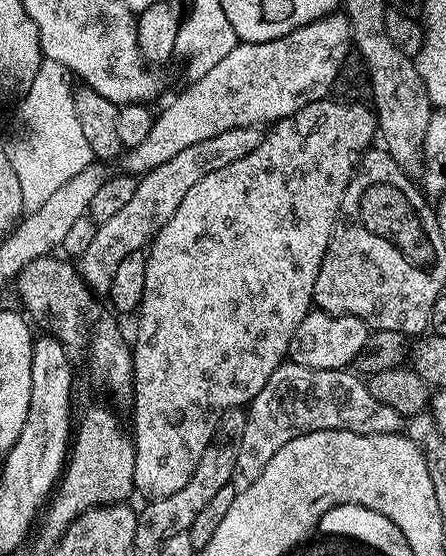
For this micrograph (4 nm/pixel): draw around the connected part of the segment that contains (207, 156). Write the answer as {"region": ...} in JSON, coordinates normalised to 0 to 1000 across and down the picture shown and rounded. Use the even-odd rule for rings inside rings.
{"region":[[[587,228],[509,232],[502,239],[484,239],[484,246],[466,246],[466,254],[422,261],[422,268],[395,275],[386,290],[368,290],[368,297],[350,297],[350,304],[330,308],[309,322],[305,347],[289,358],[287,369],[276,369],[260,385],[242,390],[242,397],[222,401],[206,442],[188,457],[173,460],[170,478],[184,507],[213,532],[244,532],[251,496],[260,491],[269,469],[278,469],[287,455],[334,446],[377,390],[395,383],[395,369],[413,362],[422,340],[430,340],[430,333],[439,333],[448,318],[466,318],[466,311],[484,311],[484,304],[502,304],[502,297],[520,297],[520,290],[556,282],[556,275],[565,275],[565,268],[583,261],[590,241]]]}

